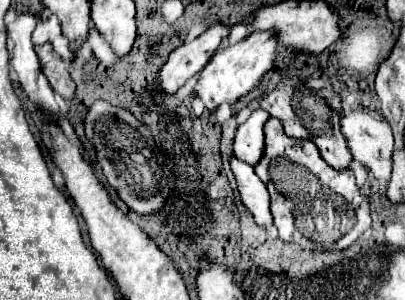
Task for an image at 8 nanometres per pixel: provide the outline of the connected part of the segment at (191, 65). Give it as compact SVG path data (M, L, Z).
M214 22L202 36L178 46L160 70L160 88L168 94L174 94L190 76L194 76L210 62L212 54L216 52L220 42L228 38L228 34L230 26Z

